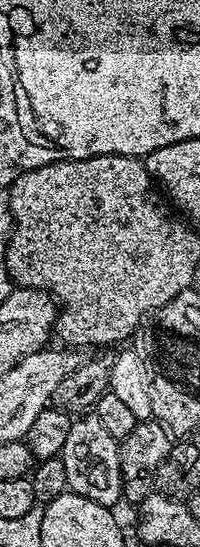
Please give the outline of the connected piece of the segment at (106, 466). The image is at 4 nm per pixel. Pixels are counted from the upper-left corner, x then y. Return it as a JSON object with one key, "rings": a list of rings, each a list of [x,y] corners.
{"rings":[[[78,417],[68,429],[68,441],[64,441],[64,449],[60,456],[64,465],[64,473],[68,473],[67,488],[71,492],[98,502],[102,506],[111,507],[123,498],[122,474],[118,468],[119,440],[114,439],[100,425],[96,417]]]}

